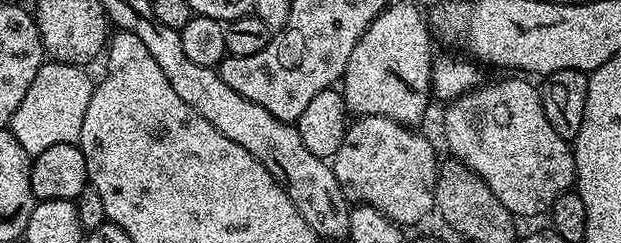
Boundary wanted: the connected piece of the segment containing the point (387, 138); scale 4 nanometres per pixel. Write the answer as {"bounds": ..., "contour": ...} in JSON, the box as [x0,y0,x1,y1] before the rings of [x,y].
{"bounds":[332,116,440,224],"contour":[[[359,116],[347,127],[344,142],[332,158],[336,182],[355,205],[367,204],[384,214],[393,224],[418,224],[435,211],[434,187],[440,156],[407,125],[383,116]]]}

